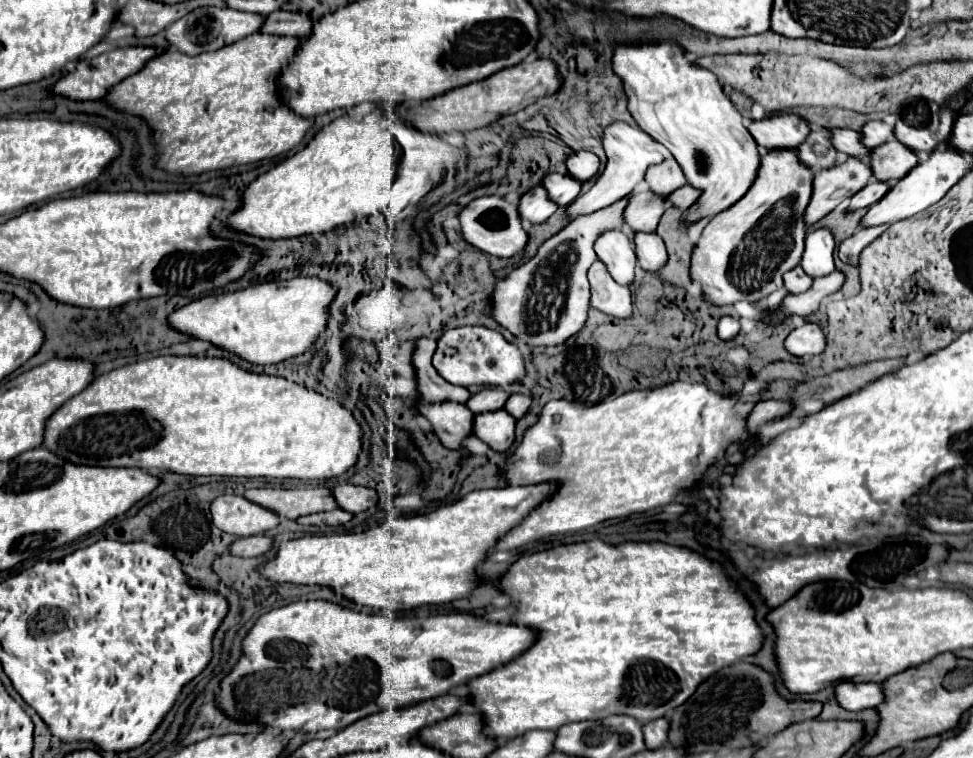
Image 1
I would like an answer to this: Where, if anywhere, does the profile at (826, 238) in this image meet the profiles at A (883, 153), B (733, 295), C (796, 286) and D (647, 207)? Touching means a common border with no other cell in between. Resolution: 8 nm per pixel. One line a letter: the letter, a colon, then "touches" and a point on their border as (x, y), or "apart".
A: apart
B: touches (803, 247)
C: touches (805, 272)
D: apart

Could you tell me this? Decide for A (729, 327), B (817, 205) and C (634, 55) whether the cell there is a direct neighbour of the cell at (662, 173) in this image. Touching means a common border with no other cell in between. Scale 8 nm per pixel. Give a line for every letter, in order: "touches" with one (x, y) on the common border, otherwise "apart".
A: apart
B: apart
C: touches (681, 169)

